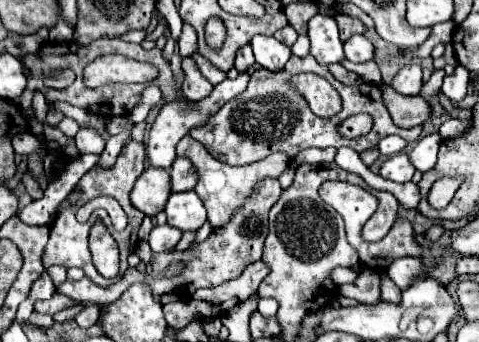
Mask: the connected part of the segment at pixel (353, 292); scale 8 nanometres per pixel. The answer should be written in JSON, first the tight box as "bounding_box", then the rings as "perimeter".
{"bounding_box":[339,267,380,303],"perimeter":[[[368,267],[362,269],[354,283],[339,287],[339,292],[345,297],[356,299],[358,303],[376,303],[380,301],[380,275]]]}

